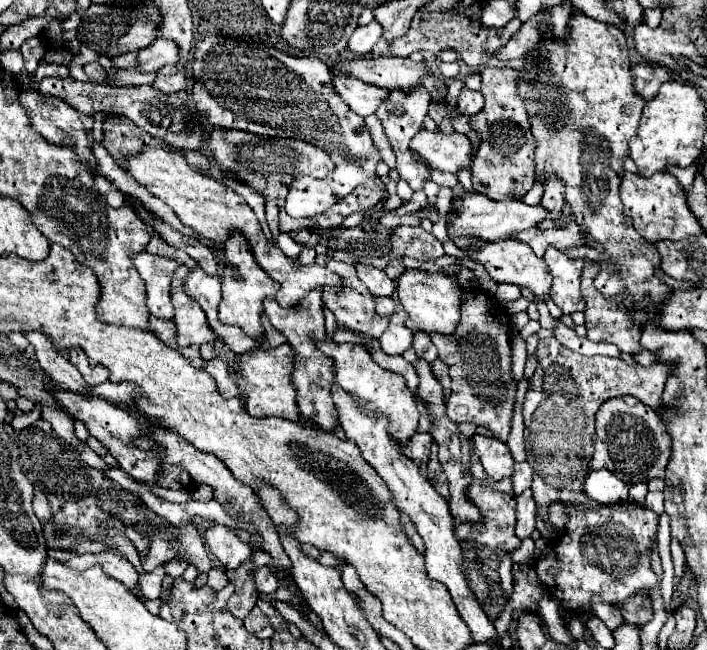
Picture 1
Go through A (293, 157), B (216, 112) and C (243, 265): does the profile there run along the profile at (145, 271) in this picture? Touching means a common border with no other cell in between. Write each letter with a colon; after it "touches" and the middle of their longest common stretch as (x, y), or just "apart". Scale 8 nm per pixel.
A: apart
B: apart
C: apart

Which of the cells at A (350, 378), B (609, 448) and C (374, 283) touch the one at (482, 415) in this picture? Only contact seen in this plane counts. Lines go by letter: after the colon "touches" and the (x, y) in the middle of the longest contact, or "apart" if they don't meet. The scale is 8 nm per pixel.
A: apart
B: apart
C: apart

